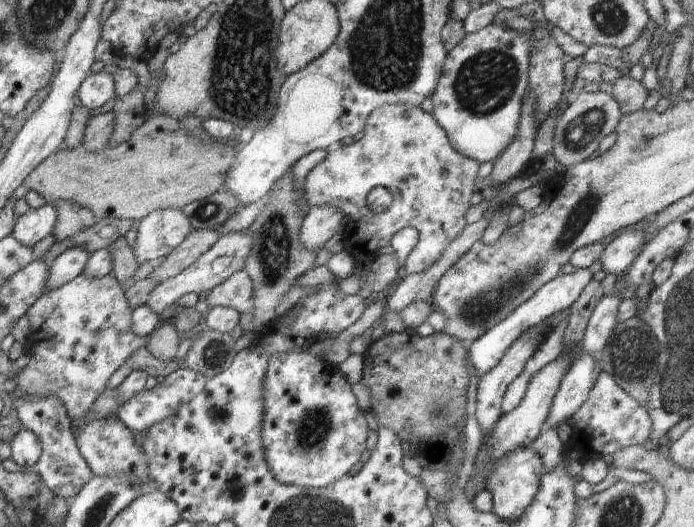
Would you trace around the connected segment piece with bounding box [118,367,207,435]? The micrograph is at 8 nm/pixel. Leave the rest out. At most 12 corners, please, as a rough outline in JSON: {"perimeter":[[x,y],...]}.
{"perimeter":[[181,367],[128,400],[118,419],[139,434],[206,387]]}

